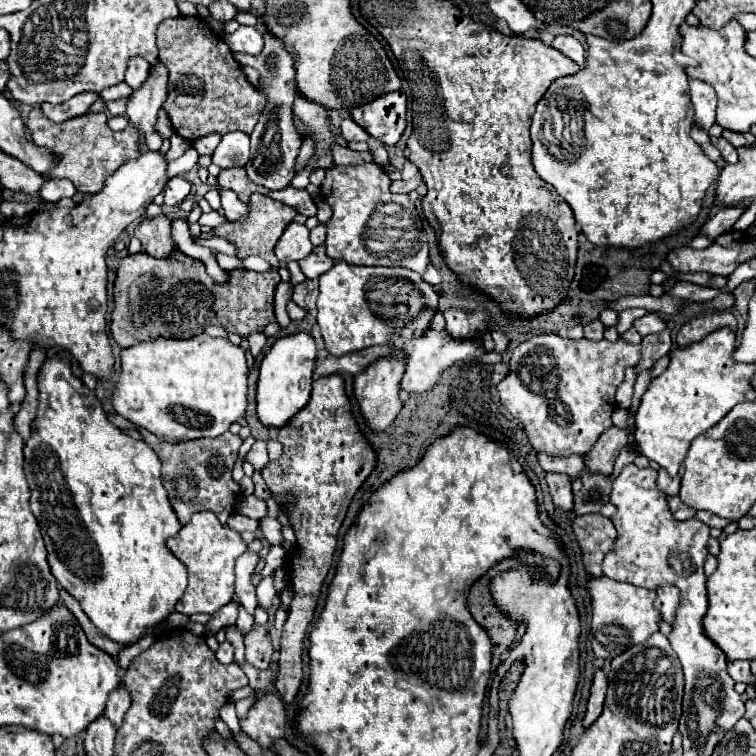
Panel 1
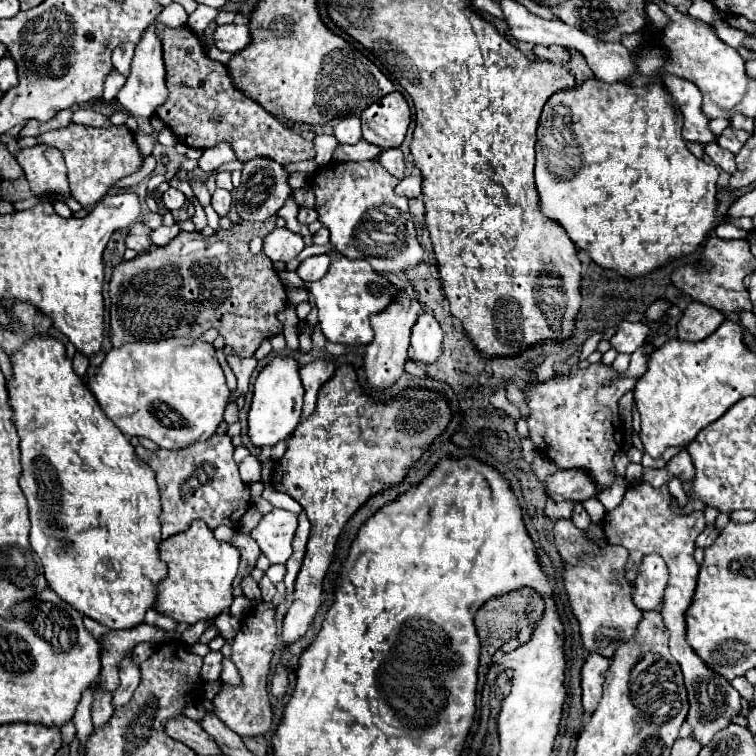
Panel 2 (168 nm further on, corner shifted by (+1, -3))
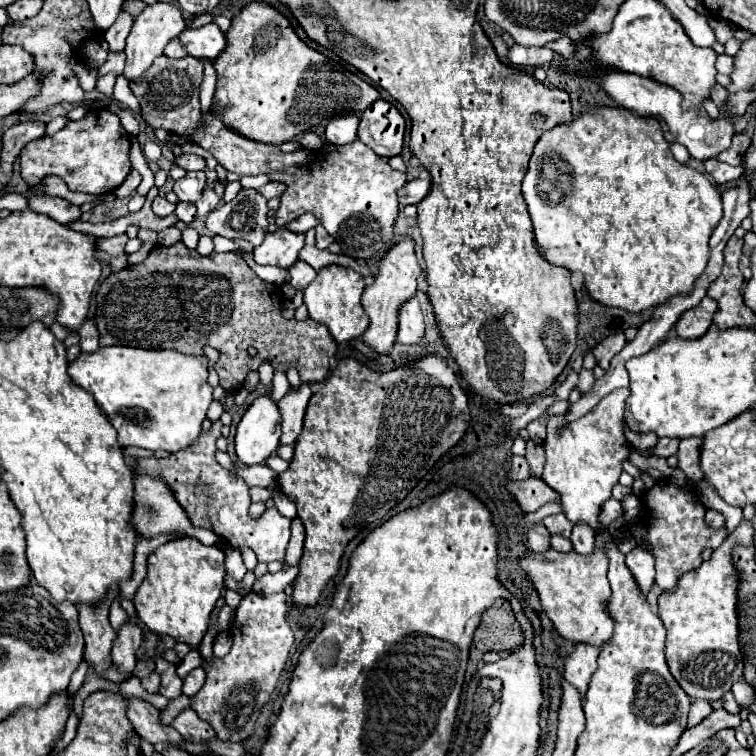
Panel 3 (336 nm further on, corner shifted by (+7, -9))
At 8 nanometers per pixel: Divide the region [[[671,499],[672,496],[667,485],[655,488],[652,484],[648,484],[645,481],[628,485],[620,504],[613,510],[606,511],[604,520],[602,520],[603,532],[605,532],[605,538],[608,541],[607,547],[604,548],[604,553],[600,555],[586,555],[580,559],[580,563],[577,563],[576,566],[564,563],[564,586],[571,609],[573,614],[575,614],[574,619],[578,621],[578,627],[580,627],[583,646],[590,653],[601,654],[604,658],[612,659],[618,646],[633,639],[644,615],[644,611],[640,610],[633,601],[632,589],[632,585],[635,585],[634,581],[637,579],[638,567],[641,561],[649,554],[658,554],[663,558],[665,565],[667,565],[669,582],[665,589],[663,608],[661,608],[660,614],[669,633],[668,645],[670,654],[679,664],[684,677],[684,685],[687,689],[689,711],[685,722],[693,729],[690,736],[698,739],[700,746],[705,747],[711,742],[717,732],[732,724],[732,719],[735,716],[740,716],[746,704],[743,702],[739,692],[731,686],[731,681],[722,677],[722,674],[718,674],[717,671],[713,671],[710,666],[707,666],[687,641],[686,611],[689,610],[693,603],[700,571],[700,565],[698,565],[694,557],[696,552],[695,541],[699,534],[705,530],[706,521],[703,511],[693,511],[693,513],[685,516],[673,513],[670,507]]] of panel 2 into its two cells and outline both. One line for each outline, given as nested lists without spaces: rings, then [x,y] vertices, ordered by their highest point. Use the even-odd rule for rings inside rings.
[[[645,481],[628,485],[620,504],[613,510],[606,511],[604,520],[602,520],[602,528],[608,543],[621,546],[628,552],[624,576],[632,585],[635,585],[638,567],[647,555],[658,554],[667,565],[669,582],[665,589],[660,614],[669,633],[670,654],[679,664],[687,689],[689,711],[685,722],[693,729],[690,736],[698,739],[700,746],[705,747],[717,732],[732,724],[735,716],[740,716],[746,704],[739,692],[731,686],[731,681],[707,666],[687,641],[686,611],[693,603],[700,571],[700,565],[694,557],[695,541],[705,530],[706,521],[703,511],[693,511],[685,516],[673,513],[670,507],[671,499],[667,485],[655,488]]]
[[[608,543],[604,553],[586,555],[576,566],[564,563],[564,586],[580,627],[583,646],[590,653],[601,654],[607,659],[613,658],[618,646],[633,639],[644,615],[633,601],[632,584],[624,576],[627,558],[624,548]]]

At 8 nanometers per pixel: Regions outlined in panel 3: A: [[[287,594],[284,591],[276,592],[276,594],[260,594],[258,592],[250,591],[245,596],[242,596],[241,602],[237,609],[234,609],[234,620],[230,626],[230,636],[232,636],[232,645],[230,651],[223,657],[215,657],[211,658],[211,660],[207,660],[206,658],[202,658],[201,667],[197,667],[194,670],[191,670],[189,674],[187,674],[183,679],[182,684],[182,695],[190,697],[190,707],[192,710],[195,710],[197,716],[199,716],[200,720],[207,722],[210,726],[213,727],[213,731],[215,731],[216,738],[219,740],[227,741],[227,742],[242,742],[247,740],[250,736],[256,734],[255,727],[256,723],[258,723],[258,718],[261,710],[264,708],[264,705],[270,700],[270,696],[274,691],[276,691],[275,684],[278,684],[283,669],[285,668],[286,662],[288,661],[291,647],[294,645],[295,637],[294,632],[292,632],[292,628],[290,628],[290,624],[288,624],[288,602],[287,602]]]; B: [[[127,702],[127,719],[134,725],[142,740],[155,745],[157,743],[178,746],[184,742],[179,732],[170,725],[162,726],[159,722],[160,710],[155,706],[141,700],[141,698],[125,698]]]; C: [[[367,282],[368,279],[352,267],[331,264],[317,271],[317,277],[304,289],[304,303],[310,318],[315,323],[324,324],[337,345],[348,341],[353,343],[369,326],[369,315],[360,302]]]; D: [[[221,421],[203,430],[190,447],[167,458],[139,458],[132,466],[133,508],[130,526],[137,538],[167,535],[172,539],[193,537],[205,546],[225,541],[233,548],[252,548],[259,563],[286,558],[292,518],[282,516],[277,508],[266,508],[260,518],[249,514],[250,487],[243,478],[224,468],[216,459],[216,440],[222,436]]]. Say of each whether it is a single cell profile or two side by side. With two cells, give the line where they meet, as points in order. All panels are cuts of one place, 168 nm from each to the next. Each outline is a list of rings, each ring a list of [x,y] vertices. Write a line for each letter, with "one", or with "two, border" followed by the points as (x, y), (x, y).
A: two, border (202, 666), (205, 679), (200, 688), (190, 697)
B: one
C: one
D: two, border (136, 464), (140, 472), (161, 478), (187, 517), (196, 526), (210, 529), (219, 539)

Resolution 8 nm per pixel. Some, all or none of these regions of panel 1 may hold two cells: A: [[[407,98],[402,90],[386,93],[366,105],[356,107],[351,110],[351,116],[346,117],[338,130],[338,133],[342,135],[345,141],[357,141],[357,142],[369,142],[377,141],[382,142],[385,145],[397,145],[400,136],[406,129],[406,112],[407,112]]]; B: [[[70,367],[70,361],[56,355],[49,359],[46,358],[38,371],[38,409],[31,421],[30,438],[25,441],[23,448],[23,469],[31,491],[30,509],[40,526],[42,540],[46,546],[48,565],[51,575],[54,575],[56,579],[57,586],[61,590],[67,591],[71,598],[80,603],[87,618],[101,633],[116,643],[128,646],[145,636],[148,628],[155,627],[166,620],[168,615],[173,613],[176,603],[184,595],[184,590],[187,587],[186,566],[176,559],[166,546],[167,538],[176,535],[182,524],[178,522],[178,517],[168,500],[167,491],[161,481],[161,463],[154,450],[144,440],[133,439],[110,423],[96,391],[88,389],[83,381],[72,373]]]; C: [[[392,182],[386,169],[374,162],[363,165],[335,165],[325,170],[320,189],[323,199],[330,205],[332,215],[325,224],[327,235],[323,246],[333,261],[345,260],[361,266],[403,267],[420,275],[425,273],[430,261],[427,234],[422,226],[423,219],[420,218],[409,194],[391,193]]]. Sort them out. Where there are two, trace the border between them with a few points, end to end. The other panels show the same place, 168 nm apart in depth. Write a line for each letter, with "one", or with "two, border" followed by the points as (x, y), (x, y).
A: two, border (350, 116), (365, 130), (372, 140)
B: one
C: one

